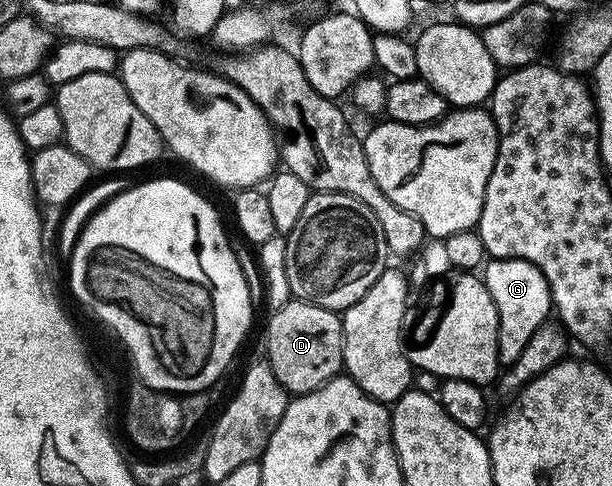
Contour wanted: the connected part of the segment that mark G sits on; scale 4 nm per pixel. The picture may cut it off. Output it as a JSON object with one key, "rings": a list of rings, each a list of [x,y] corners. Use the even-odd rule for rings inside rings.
{"rings":[[[514,257],[489,259],[483,265],[483,280],[499,315],[497,332],[497,360],[508,367],[523,355],[523,347],[551,317],[551,298],[549,284],[542,273],[531,263]]]}

